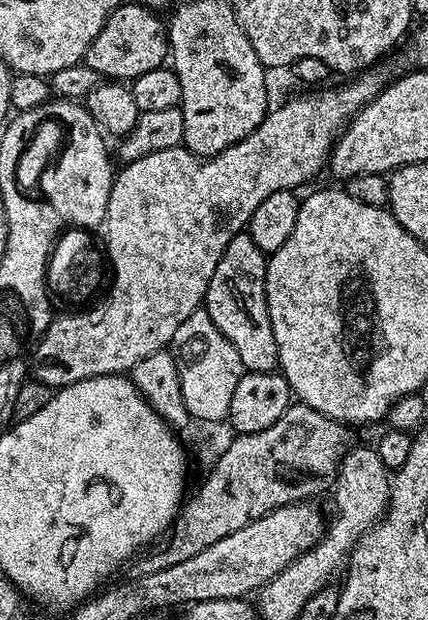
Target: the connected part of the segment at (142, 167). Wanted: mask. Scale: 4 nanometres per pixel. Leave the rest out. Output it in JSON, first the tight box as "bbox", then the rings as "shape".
{"bbox":[31,72,390,388],"shape":[[[376,72],[361,73],[355,80],[345,81],[348,83],[345,86],[338,87],[337,90],[321,89],[319,92],[308,92],[305,98],[292,98],[289,102],[282,103],[277,110],[276,107],[269,109],[268,114],[262,120],[262,124],[258,124],[258,128],[254,128],[254,132],[250,132],[250,136],[246,136],[238,144],[226,148],[220,154],[213,154],[203,158],[199,154],[193,154],[187,146],[181,144],[174,148],[165,148],[163,152],[150,152],[150,156],[142,156],[142,160],[134,160],[133,162],[121,165],[118,173],[112,179],[110,200],[108,201],[106,216],[102,223],[102,230],[108,233],[106,253],[108,255],[112,277],[110,289],[107,291],[109,294],[97,306],[92,306],[89,310],[82,311],[81,314],[68,314],[65,318],[60,318],[60,316],[53,317],[48,329],[44,331],[42,337],[37,341],[41,342],[36,346],[37,366],[33,365],[31,367],[31,377],[36,380],[42,380],[44,385],[49,388],[66,387],[74,384],[78,380],[86,380],[94,376],[131,372],[139,361],[146,360],[152,353],[158,353],[160,350],[165,349],[174,336],[174,332],[181,327],[182,322],[191,313],[194,313],[195,310],[201,309],[204,297],[206,296],[206,288],[210,284],[210,276],[214,276],[214,268],[218,268],[218,260],[222,260],[222,252],[226,252],[226,244],[230,244],[230,240],[234,234],[241,233],[247,227],[250,216],[254,216],[258,204],[262,204],[262,200],[266,200],[266,196],[270,196],[270,192],[278,192],[279,190],[295,191],[297,189],[296,186],[310,181],[323,166],[325,169],[333,145],[336,139],[340,137],[344,127],[351,122],[354,115],[363,106],[370,104],[370,100],[378,97],[380,91],[390,81],[389,75],[372,73]]]}

